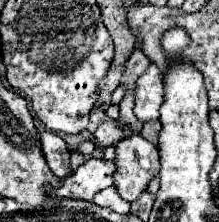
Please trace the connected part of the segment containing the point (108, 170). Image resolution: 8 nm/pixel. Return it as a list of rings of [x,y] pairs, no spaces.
[[[88,158],[78,170],[72,172],[72,176],[62,180],[60,188],[48,188],[48,194],[92,202],[96,192],[114,186],[114,180],[112,180],[114,172],[116,172],[114,162],[100,160],[100,158]]]

